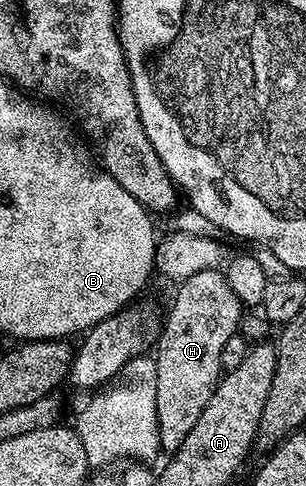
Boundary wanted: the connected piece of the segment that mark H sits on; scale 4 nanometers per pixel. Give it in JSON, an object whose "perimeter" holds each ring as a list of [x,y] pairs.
{"perimeter":[[[220,269],[196,273],[194,277],[183,280],[179,284],[176,296],[172,299],[172,308],[163,320],[160,337],[156,341],[156,412],[160,426],[160,446],[165,452],[173,453],[186,441],[186,433],[194,429],[198,417],[202,417],[202,409],[206,409],[206,401],[214,393],[216,384],[222,378],[220,358],[224,352],[226,341],[234,337],[240,329],[242,304],[238,296],[231,291],[225,272]]]}

